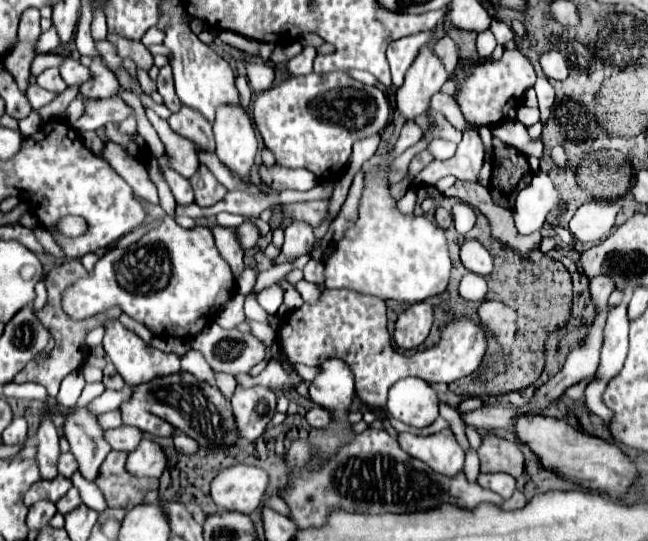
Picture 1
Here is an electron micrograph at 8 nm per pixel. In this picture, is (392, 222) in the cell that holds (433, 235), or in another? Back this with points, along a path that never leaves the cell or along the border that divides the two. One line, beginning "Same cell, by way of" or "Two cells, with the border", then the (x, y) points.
Same cell, by way of (419, 240)

